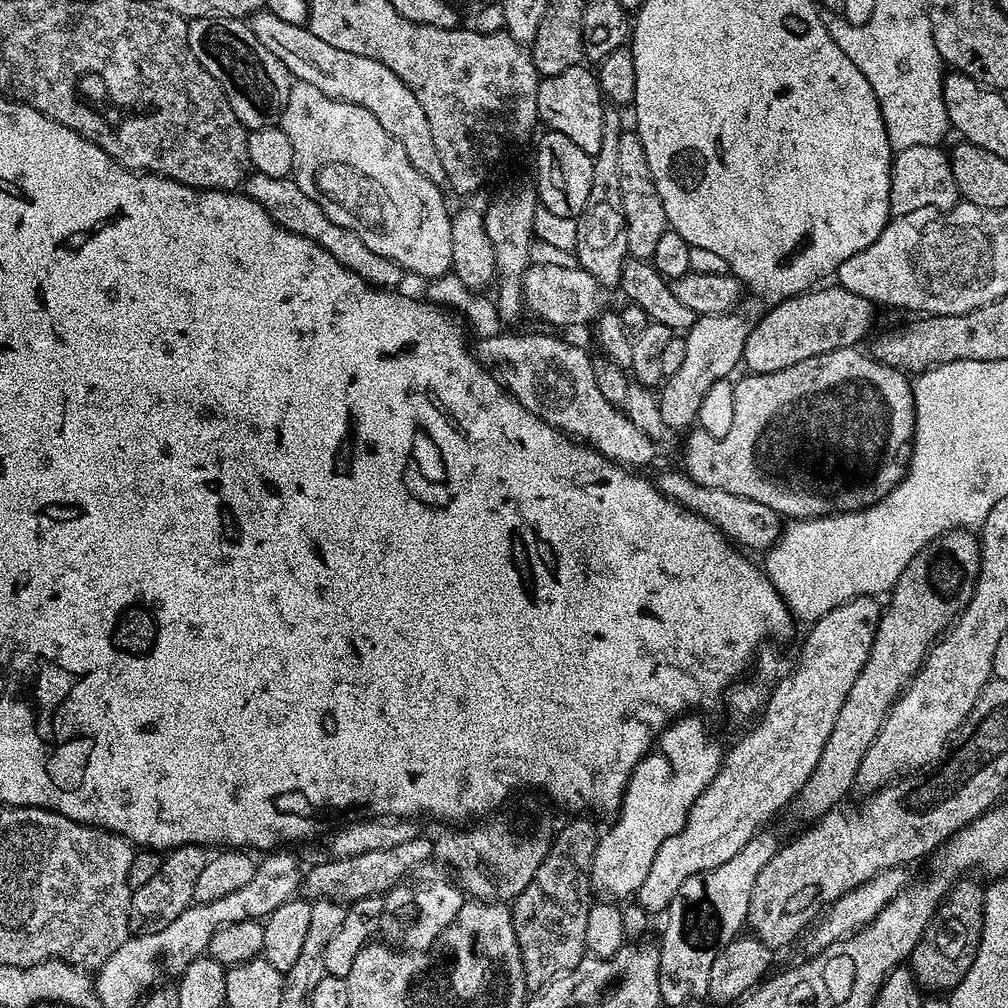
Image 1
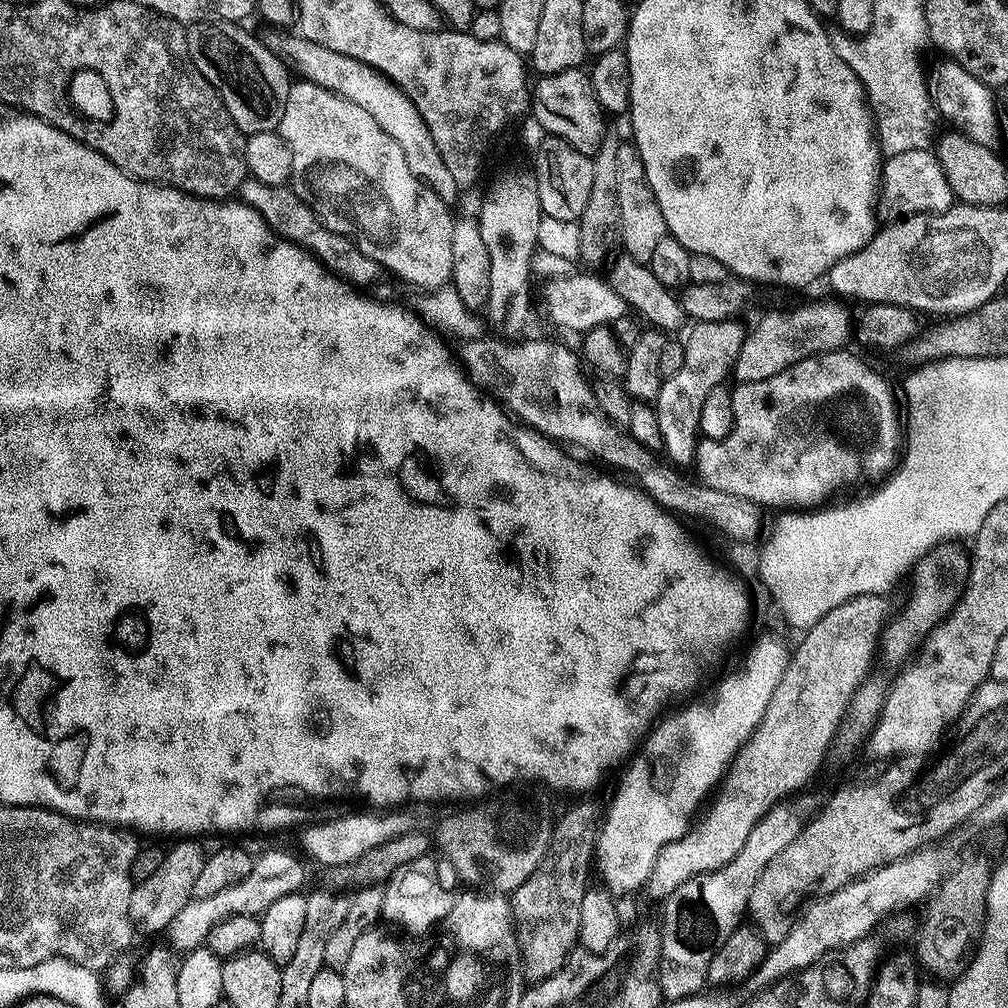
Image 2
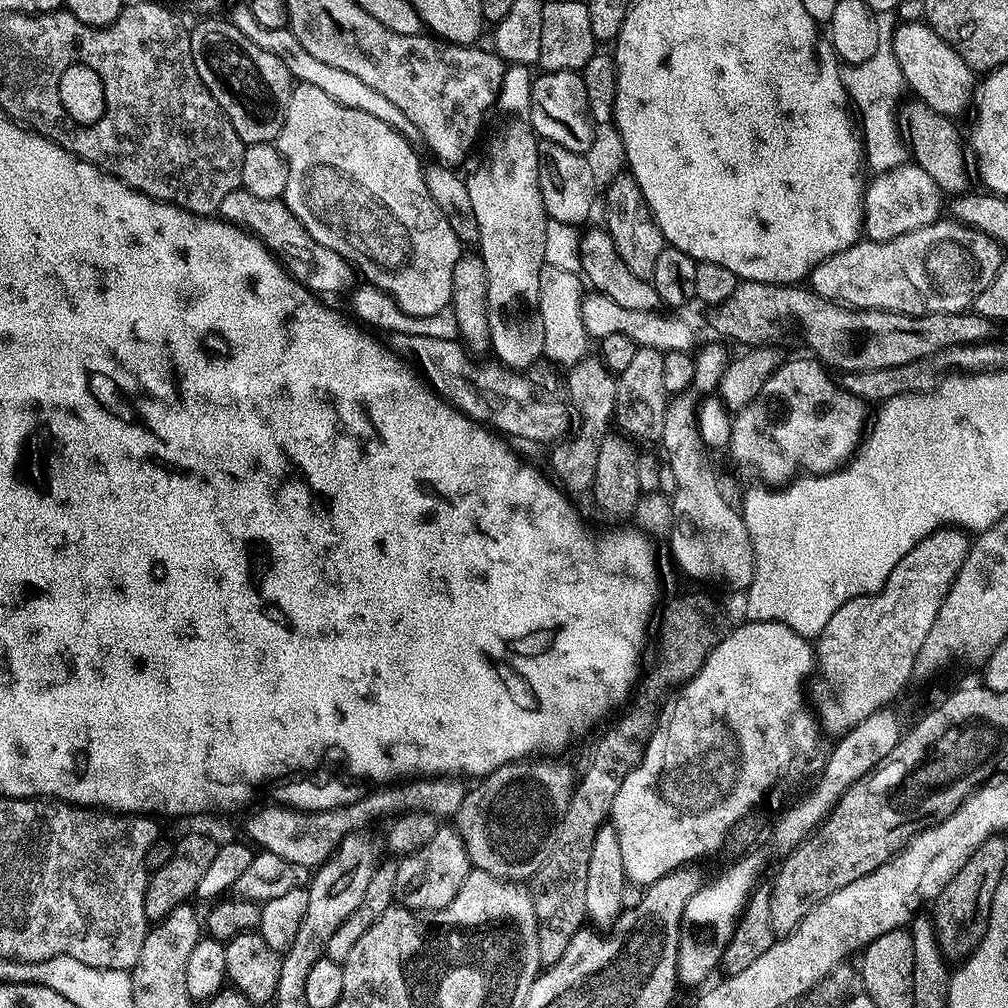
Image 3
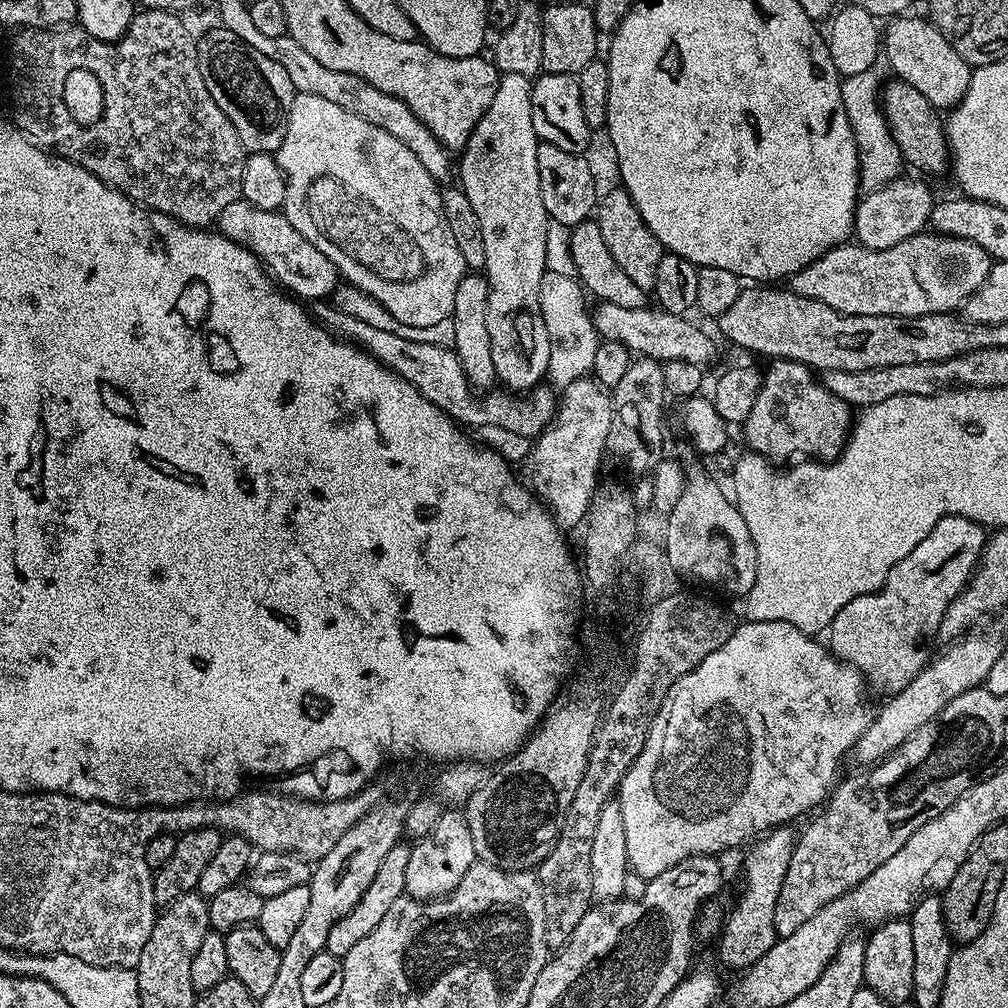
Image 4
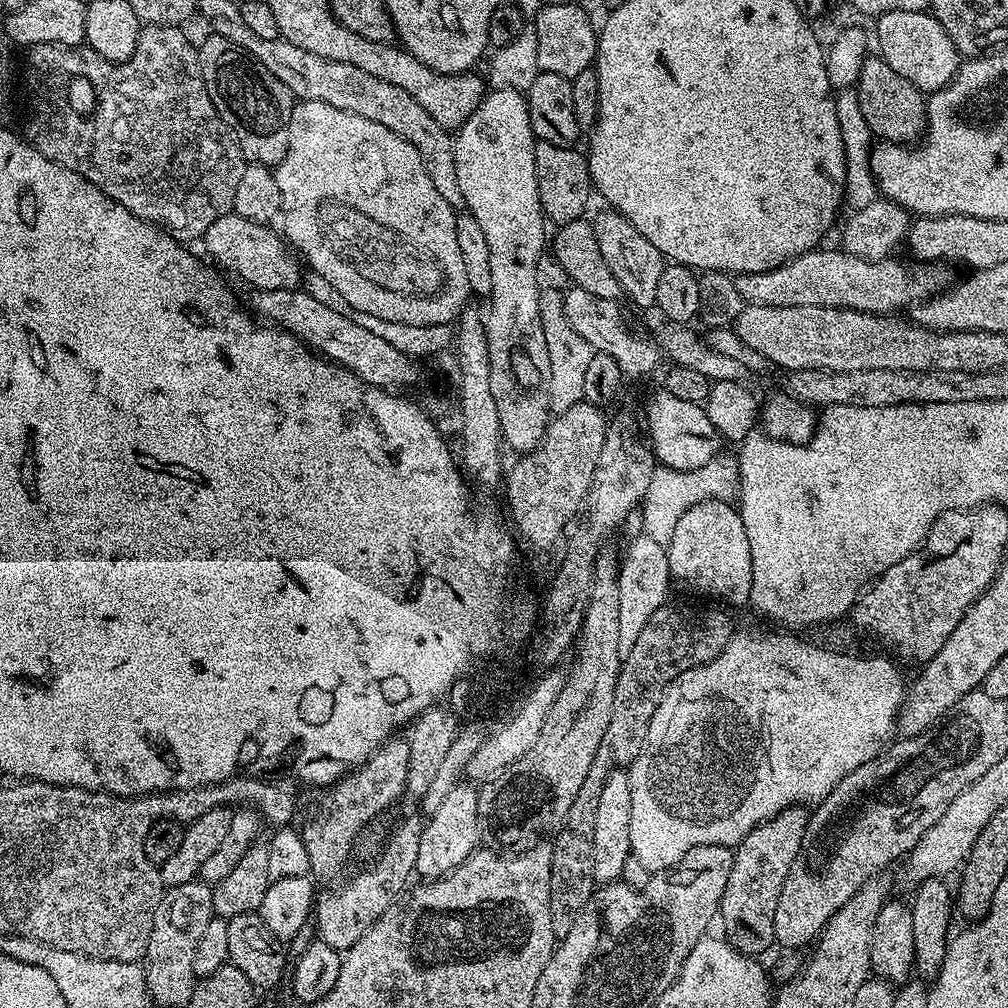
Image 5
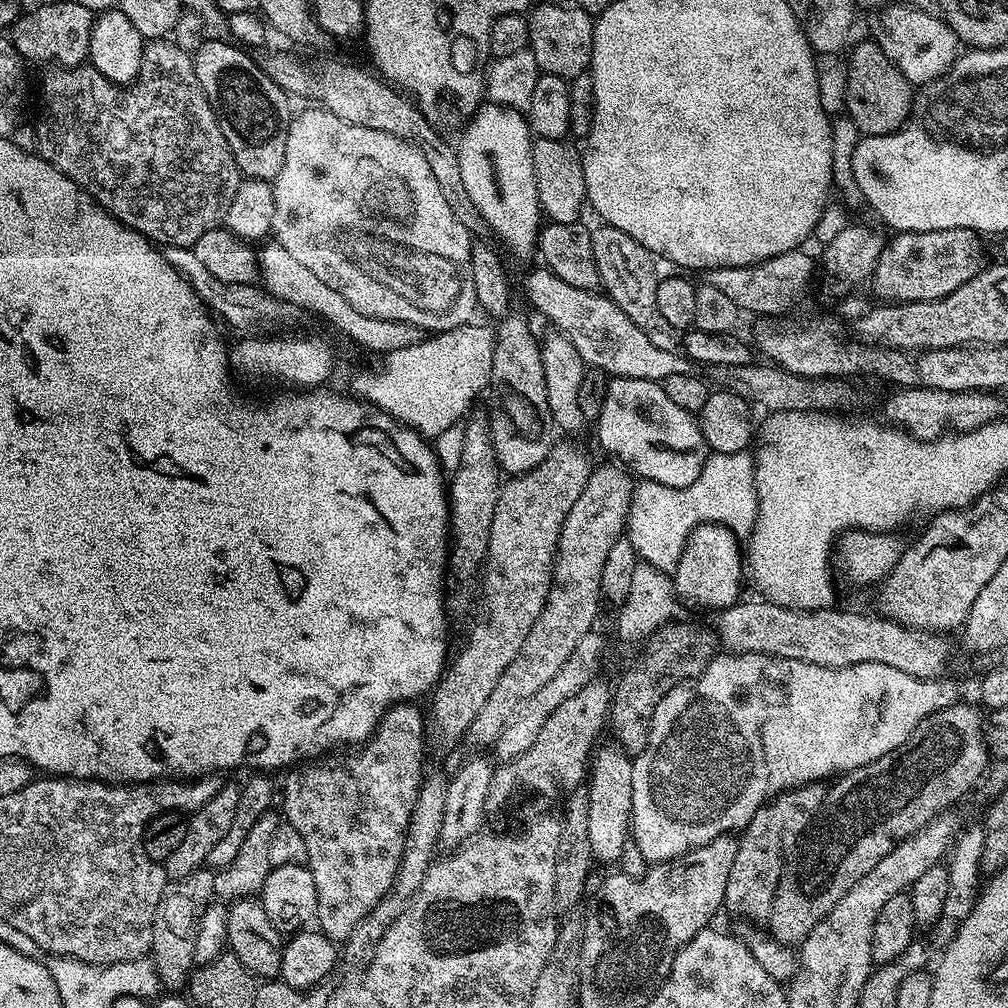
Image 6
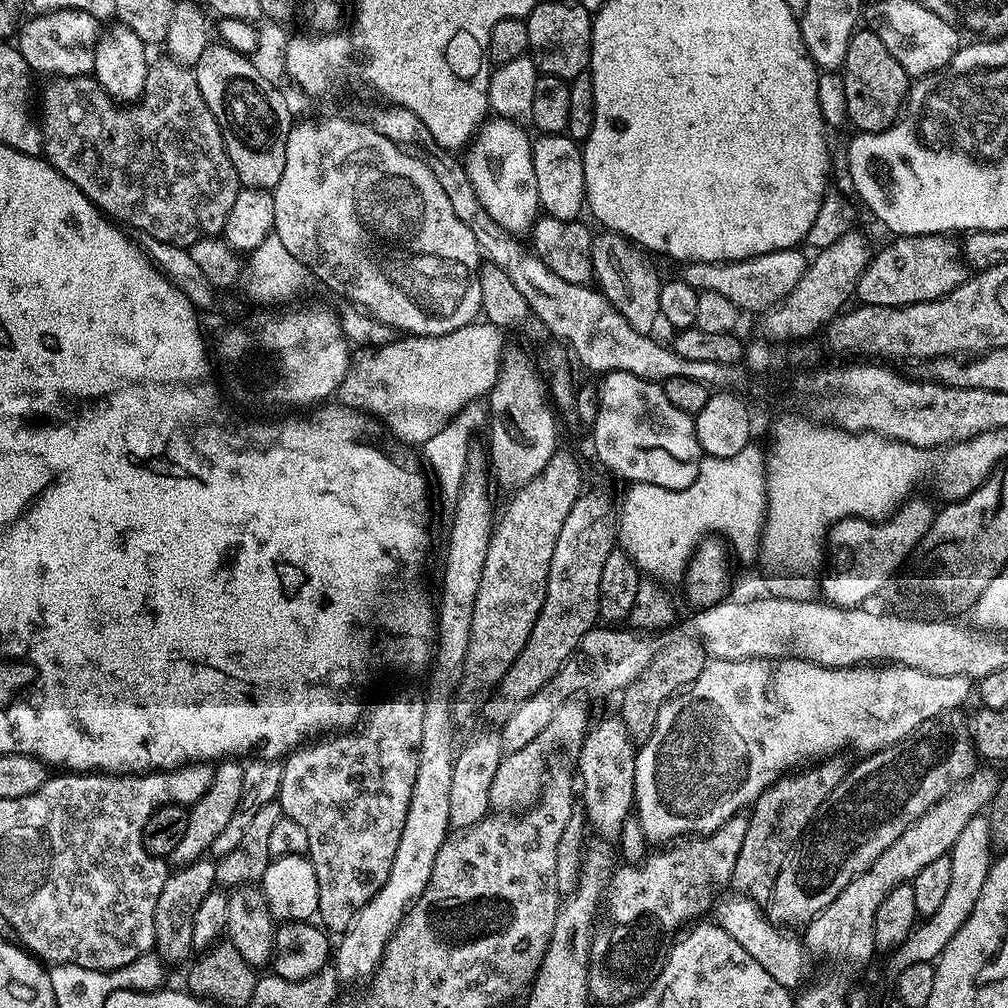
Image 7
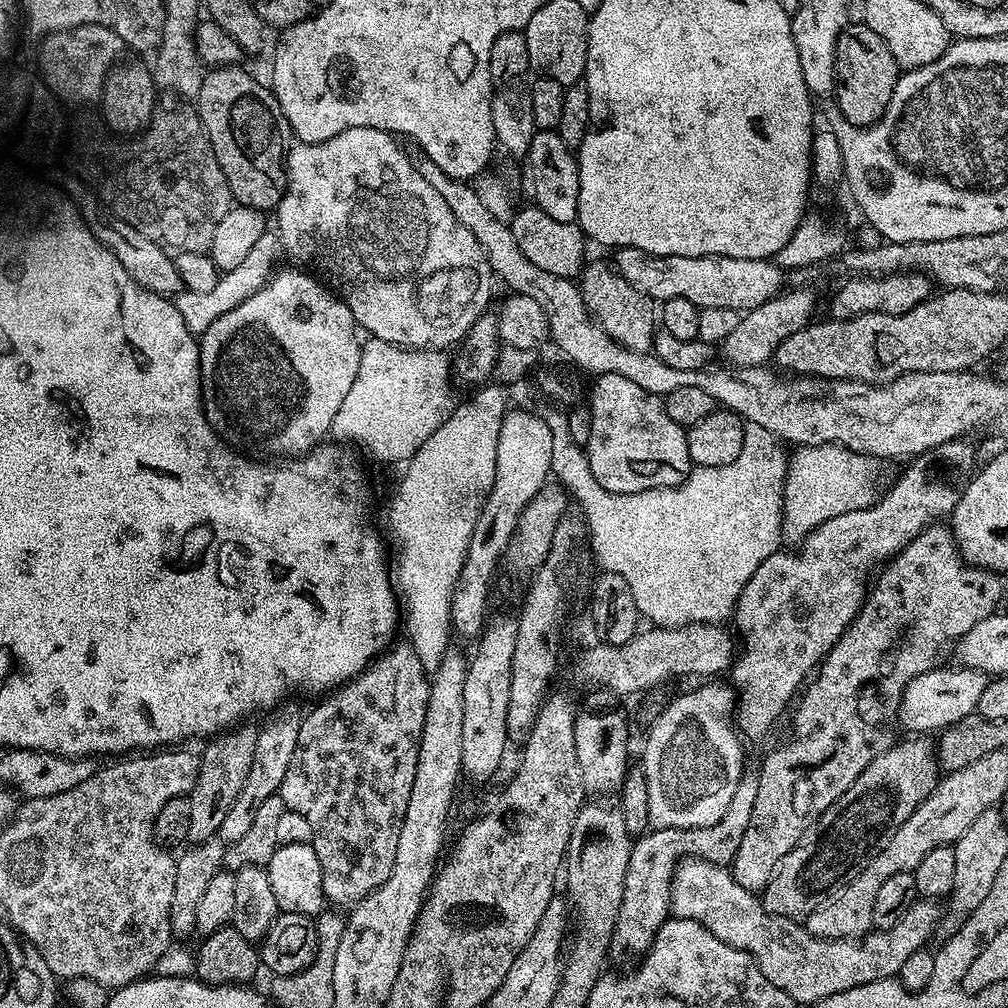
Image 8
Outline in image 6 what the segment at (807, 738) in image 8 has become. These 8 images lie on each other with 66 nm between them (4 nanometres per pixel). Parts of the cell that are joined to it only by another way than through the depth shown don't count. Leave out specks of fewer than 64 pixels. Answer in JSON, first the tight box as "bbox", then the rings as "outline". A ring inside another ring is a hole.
{"bbox":[724,783,826,922],"outline":[[[823,783],[803,784],[800,788],[786,788],[750,818],[748,825],[739,833],[738,855],[730,869],[730,882],[726,882],[724,903],[730,909],[749,916],[752,920],[767,922],[772,913],[776,887],[786,871],[784,859],[792,847],[801,843],[816,813],[824,804],[826,788]]]}

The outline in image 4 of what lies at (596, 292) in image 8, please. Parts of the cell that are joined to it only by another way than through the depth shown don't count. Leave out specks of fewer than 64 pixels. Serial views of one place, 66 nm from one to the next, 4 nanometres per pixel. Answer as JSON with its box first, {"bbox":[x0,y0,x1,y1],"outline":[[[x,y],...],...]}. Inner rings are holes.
{"bbox":[594,186,666,290],"outline":[[[615,186],[608,193],[601,195],[598,207],[594,212],[594,221],[601,228],[603,242],[609,247],[614,261],[622,268],[623,273],[634,282],[635,285],[645,290],[655,289],[658,278],[658,262],[666,254],[665,248],[654,238],[650,226],[642,218],[630,198],[630,194],[623,186]]]}

